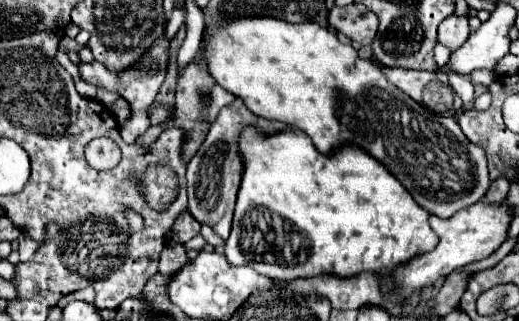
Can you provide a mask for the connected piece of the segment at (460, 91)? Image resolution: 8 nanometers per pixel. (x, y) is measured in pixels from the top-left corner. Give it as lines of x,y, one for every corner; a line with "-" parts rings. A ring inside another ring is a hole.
451,73
449,75
449,85
461,97
461,101
463,101
465,107
469,107
473,103
475,95
473,95
473,83
471,83
469,77
459,77
457,73

